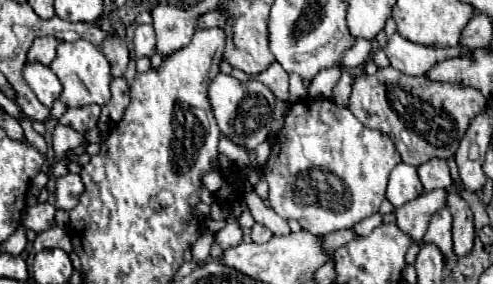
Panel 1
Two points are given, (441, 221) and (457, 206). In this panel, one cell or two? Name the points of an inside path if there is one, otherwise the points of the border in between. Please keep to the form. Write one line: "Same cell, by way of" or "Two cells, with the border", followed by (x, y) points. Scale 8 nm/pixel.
Two cells, with the border (446, 206), (449, 208), (449, 211), (452, 215), (452, 238), (456, 255)

